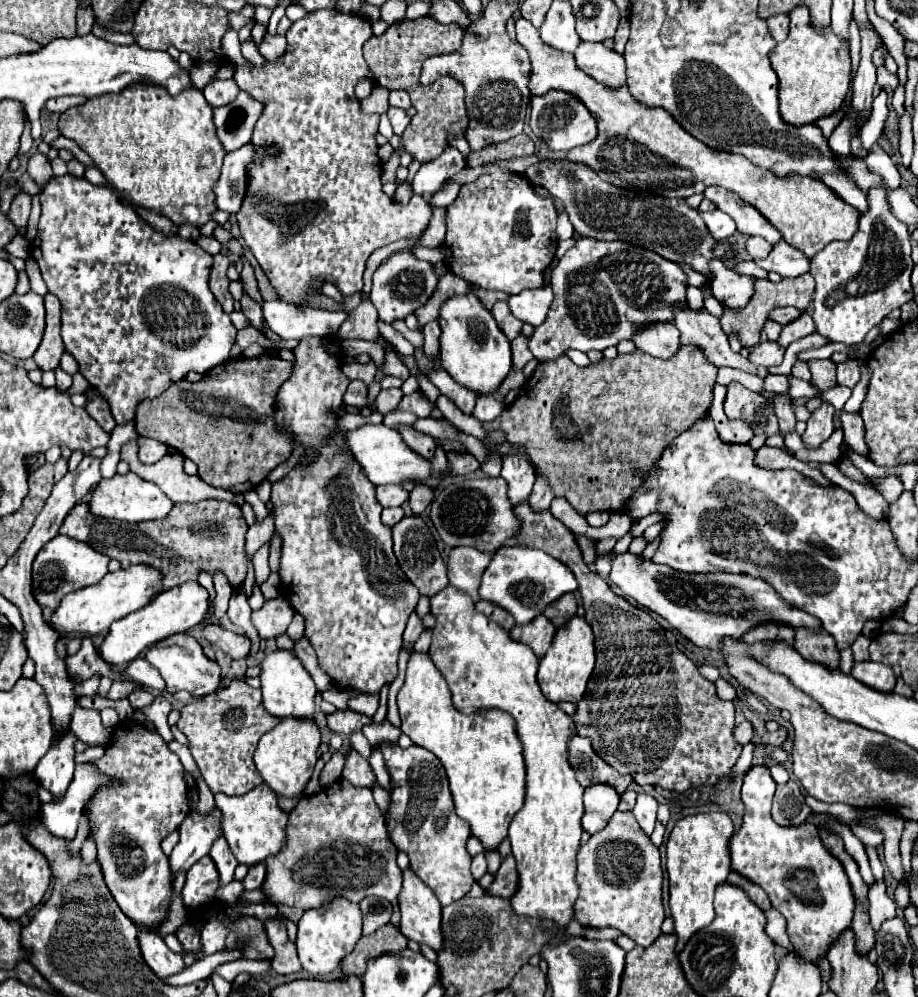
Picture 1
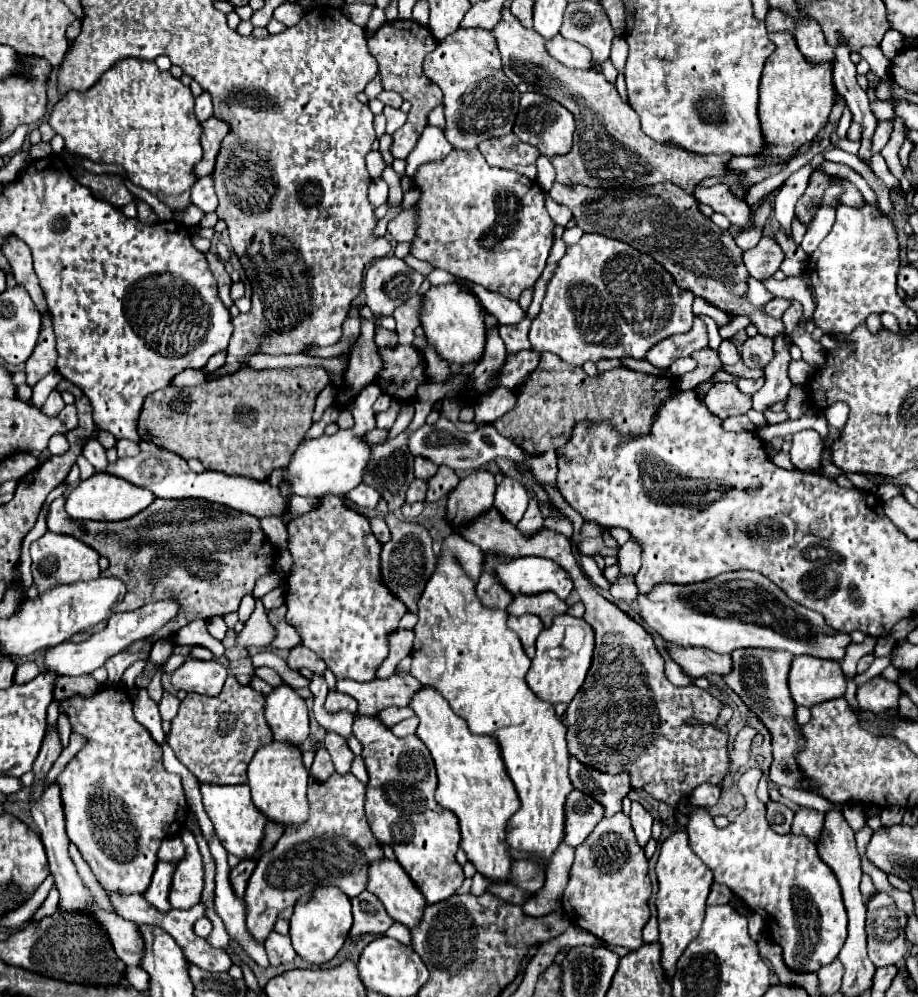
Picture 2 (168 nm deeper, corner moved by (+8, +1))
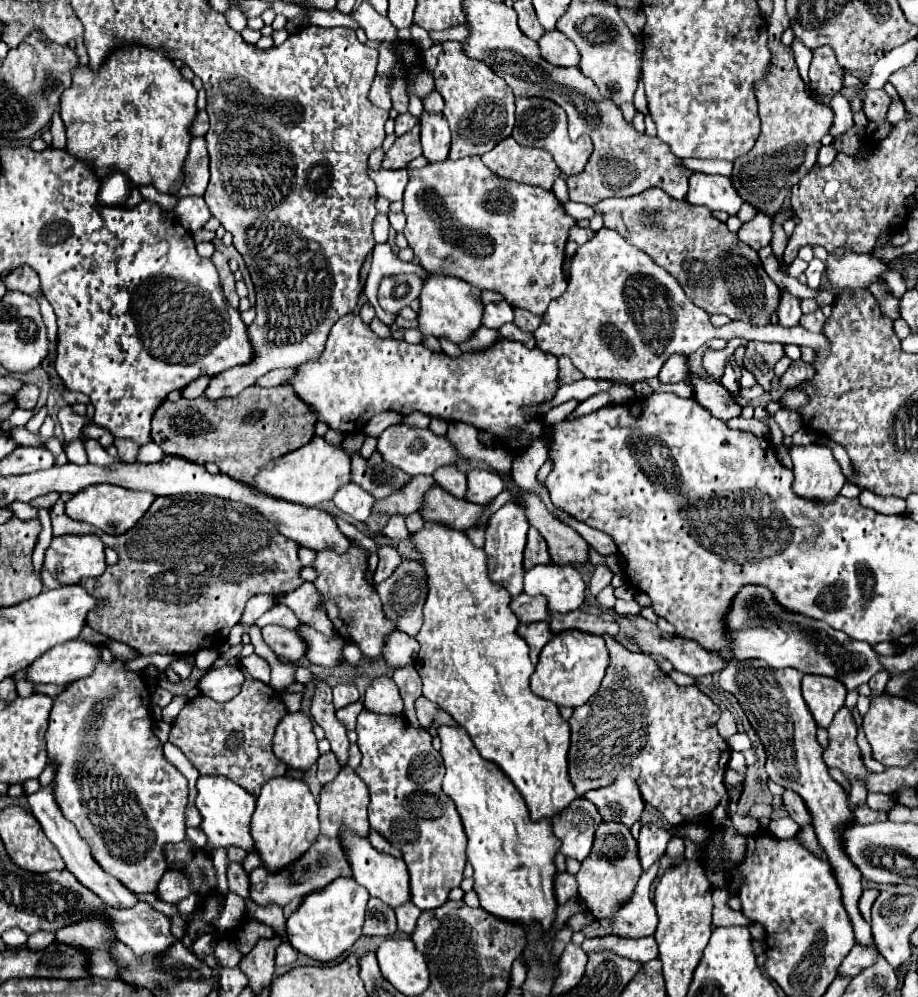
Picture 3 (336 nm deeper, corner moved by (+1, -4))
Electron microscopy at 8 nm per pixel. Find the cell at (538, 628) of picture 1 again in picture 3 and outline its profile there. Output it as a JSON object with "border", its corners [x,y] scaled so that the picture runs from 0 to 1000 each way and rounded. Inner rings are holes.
{"border":[[[589,623],[589,625],[576,625],[576,627],[565,627],[563,629],[563,635],[576,647],[576,651],[578,651],[576,659],[578,659],[581,665],[585,665],[585,659],[587,659],[589,651],[602,641],[602,635],[598,631],[598,625],[594,625],[594,623]]]}

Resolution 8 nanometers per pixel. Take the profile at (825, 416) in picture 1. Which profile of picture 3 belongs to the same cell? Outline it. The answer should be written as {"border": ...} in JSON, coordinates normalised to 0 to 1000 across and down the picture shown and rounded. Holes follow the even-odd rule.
{"border":[[[897,446],[862,448],[864,460],[864,492],[881,503],[907,503],[920,486],[920,476],[910,462],[905,450]]]}

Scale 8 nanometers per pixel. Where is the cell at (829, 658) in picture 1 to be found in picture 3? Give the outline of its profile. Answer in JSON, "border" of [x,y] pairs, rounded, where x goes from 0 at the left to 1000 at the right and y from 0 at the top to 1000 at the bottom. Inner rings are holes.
{"border":[[[894,677],[875,679],[875,701],[890,723],[890,729],[901,731],[907,723],[907,717],[918,709],[923,691],[916,683]]]}

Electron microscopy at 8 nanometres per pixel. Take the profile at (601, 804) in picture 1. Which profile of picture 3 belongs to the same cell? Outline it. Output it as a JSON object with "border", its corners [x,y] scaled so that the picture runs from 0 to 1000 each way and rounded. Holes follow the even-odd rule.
{"border":[[[629,799],[618,811],[602,819],[602,834],[611,842],[611,856],[635,864],[644,854],[646,838],[655,823],[648,807],[637,799]]]}

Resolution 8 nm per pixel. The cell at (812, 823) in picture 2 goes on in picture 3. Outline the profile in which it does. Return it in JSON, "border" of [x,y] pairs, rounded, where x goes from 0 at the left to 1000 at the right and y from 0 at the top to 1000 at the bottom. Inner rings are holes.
{"border":[[[857,791],[857,793],[853,795],[853,809],[855,809],[855,813],[859,815],[859,819],[862,819],[864,823],[868,823],[873,829],[879,827],[879,825],[883,825],[883,817],[881,817],[881,813],[879,813],[875,801],[873,801],[868,795],[864,795],[864,793]]]}

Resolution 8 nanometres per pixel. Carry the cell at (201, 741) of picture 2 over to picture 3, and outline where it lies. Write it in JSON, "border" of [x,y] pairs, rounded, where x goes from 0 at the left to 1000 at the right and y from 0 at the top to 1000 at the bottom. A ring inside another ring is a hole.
{"border":[[[269,681],[263,695],[247,705],[236,705],[230,699],[215,697],[204,703],[186,727],[184,743],[193,747],[219,777],[243,777],[263,787],[276,799],[282,799],[289,783],[313,773],[297,753],[295,743],[302,725],[313,711],[306,697],[286,683]]]}

